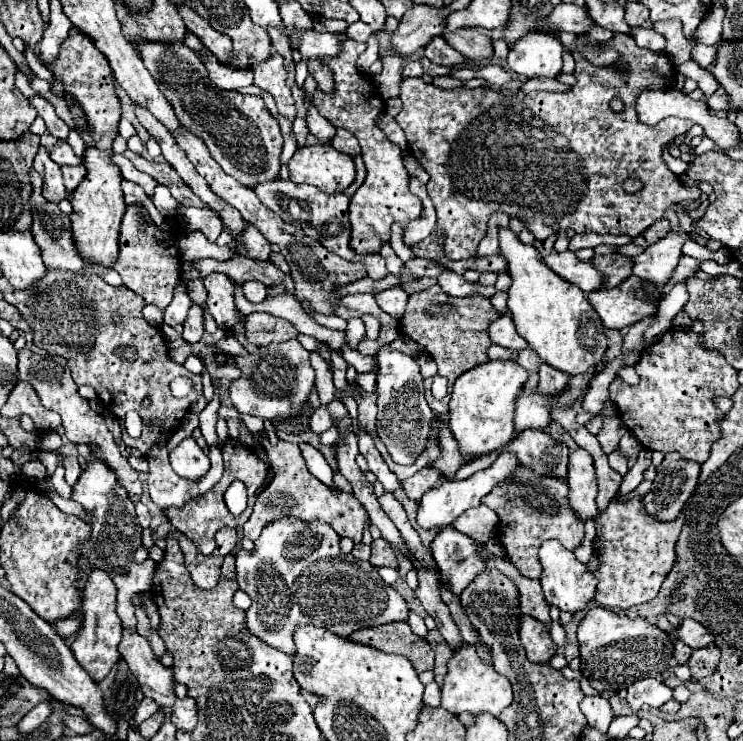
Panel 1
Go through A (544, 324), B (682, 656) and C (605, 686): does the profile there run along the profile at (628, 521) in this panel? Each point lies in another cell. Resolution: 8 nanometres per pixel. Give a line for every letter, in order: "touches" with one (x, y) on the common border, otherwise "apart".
A: apart
B: apart
C: touches (611, 608)

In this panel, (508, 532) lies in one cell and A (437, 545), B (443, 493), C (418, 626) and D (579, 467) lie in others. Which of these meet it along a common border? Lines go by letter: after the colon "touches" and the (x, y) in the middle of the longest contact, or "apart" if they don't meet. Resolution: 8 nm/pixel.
A: touches (502, 545)
B: touches (499, 482)
C: apart
D: touches (569, 506)

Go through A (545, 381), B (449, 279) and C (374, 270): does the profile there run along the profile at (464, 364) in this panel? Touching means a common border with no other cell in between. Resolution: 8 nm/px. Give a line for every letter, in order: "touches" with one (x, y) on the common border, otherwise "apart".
A: apart
B: touches (461, 297)
C: apart

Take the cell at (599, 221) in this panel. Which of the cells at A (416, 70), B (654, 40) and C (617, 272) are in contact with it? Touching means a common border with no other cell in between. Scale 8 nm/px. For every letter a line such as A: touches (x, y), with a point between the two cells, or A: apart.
A: touches (411, 77)
B: touches (646, 48)
C: apart

